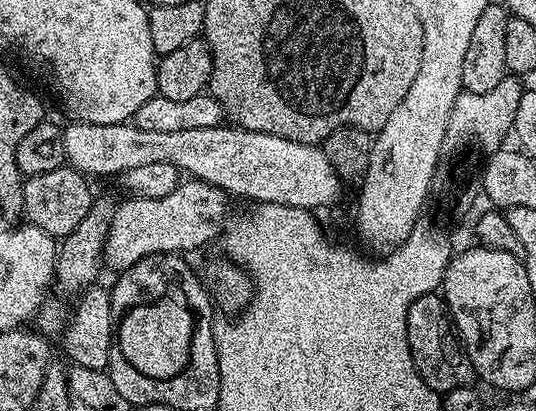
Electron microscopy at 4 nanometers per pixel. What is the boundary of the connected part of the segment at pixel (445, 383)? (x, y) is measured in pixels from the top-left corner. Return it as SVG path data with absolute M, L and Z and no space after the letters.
M439 293L423 294L421 298L414 300L414 304L410 304L406 328L416 370L422 376L422 380L426 380L430 389L443 392L473 385L472 361L456 332L452 316L448 312L448 304Z

